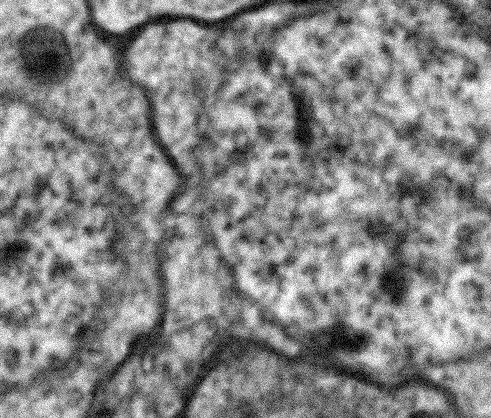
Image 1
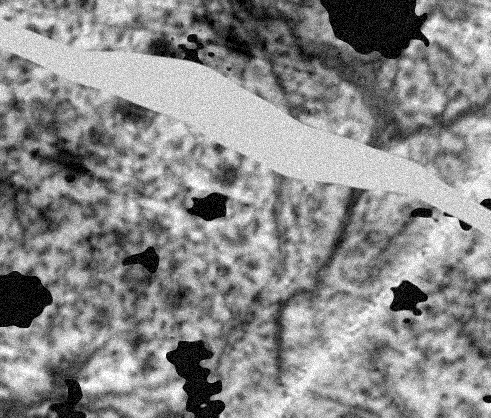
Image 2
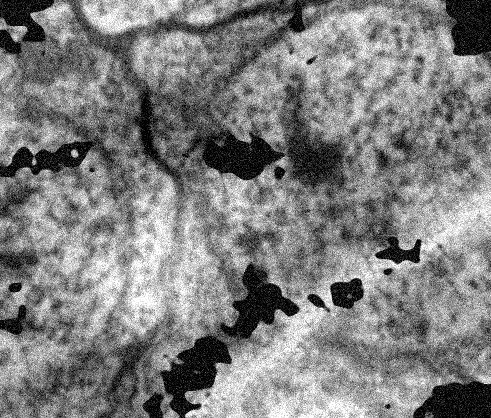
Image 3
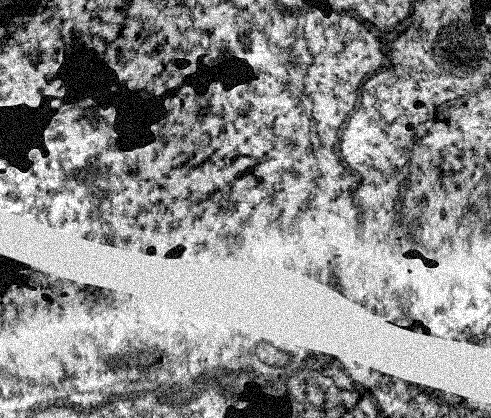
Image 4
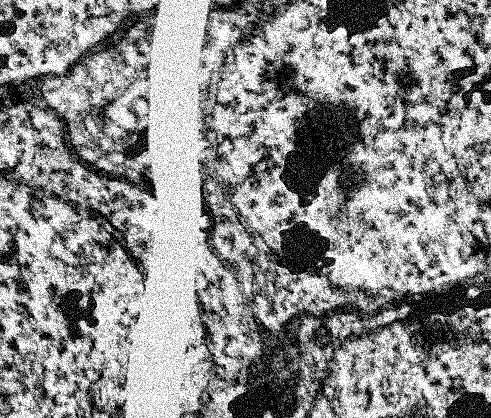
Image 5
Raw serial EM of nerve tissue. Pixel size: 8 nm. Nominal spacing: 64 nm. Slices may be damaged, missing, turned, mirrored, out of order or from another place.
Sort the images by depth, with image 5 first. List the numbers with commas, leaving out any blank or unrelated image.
5, 3, 1, 4, 2

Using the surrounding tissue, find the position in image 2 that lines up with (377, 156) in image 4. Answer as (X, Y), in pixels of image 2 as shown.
(322, 309)

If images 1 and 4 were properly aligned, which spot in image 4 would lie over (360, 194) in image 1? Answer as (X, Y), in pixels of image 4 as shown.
(147, 174)

